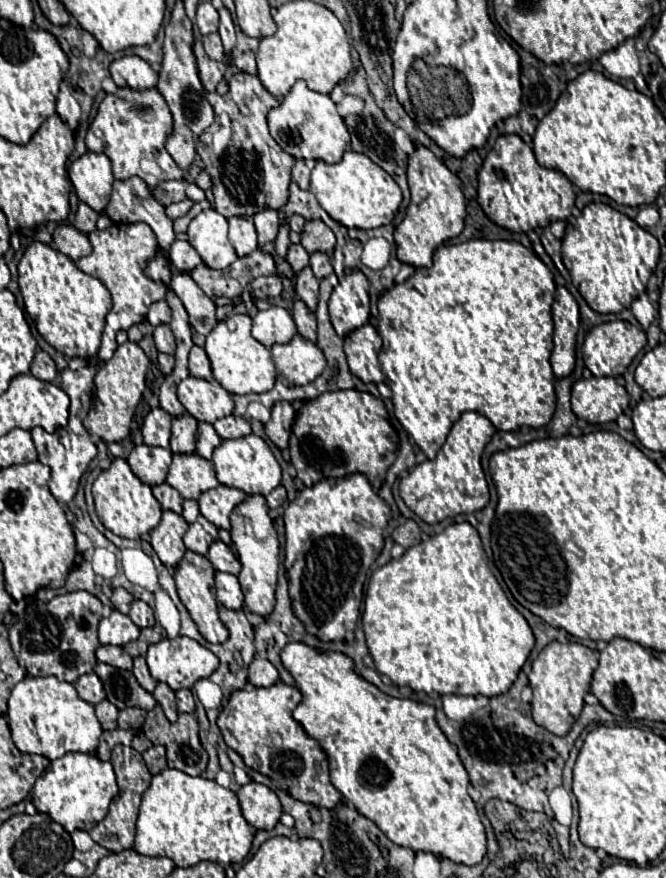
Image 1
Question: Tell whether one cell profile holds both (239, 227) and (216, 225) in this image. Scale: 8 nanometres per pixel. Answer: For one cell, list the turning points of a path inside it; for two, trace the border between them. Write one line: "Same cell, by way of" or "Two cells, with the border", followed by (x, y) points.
Two cells, with the border (228, 219), (229, 239), (231, 245), (234, 247), (235, 253), (239, 257)

